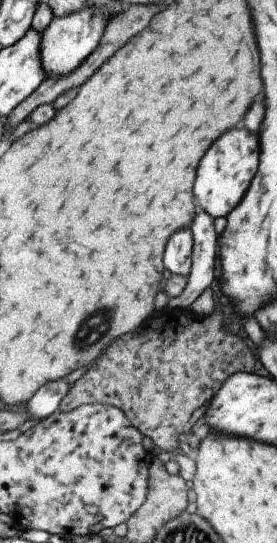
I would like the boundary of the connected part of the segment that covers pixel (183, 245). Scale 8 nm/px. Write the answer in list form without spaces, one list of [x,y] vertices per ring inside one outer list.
[[[189,228],[177,230],[167,238],[165,252],[163,252],[163,264],[165,268],[175,276],[187,276],[191,265],[192,236]]]

